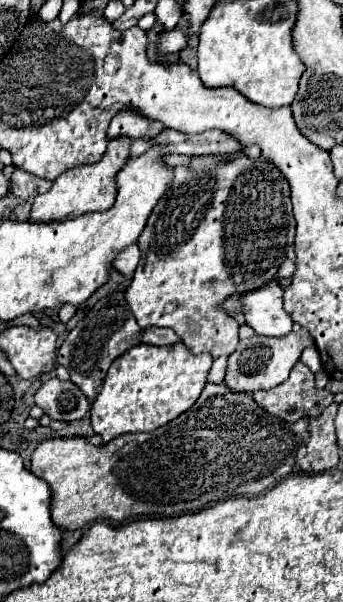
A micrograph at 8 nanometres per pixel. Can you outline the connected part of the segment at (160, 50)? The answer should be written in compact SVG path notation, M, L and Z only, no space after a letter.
M168 31L162 33L156 45L158 55L178 55L186 45L188 45L188 33L186 31Z

